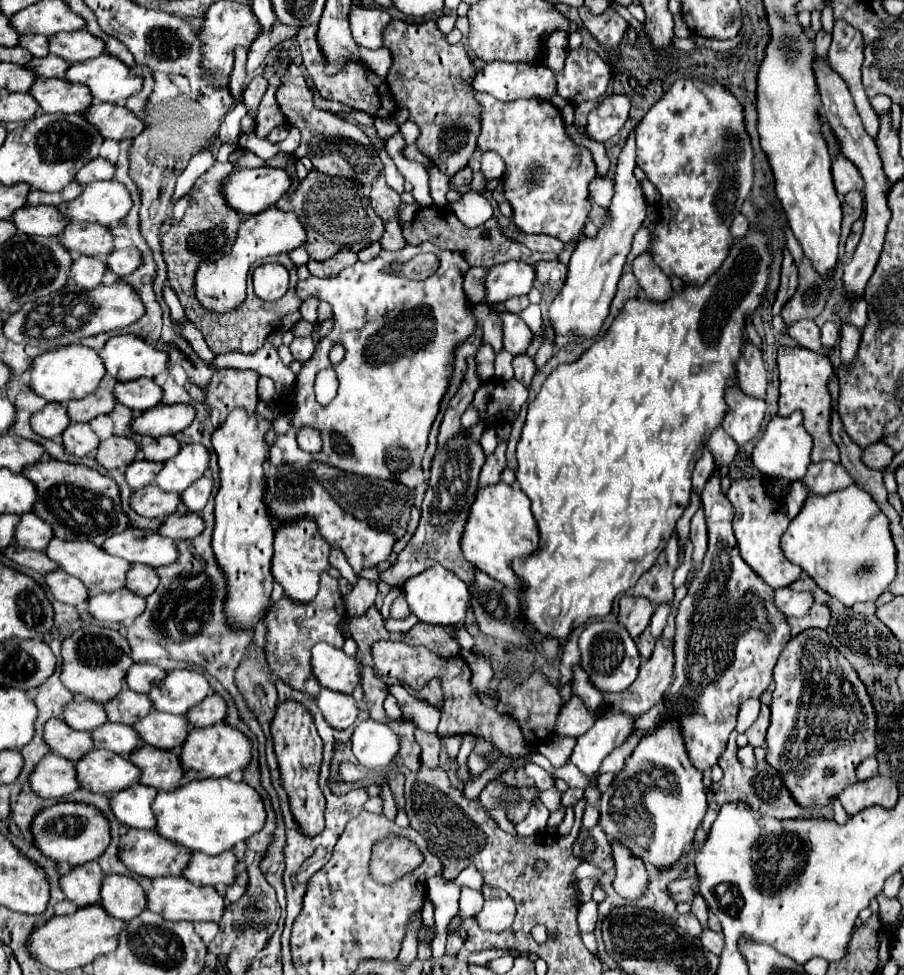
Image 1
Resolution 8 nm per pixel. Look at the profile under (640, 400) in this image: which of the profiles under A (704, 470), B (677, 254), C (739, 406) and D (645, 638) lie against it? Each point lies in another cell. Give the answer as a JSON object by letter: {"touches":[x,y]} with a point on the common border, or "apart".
{"A":{"touches":[694,465]},"B":{"touches":[716,271]},"C":{"touches":[725,400]},"D":"apart"}

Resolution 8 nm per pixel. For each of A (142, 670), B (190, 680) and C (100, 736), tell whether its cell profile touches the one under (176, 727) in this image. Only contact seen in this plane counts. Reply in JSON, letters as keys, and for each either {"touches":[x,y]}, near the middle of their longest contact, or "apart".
{"A":"apart","B":{"touches":[168,713]},"C":{"touches":[137,733]}}

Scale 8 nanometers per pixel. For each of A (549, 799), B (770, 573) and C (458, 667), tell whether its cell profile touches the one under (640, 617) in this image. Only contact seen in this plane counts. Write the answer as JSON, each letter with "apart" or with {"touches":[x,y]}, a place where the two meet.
{"A":"apart","B":"apart","C":"apart"}

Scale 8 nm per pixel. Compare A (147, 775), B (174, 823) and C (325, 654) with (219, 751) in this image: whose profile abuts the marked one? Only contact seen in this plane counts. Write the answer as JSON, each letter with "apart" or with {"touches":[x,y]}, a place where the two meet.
{"A":{"touches":[181,767]},"B":{"touches":[206,778]},"C":"apart"}

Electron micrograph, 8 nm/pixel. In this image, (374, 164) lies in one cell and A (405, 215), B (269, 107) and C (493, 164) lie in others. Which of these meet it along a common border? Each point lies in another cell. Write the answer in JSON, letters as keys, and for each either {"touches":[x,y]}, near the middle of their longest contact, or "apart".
{"A":"apart","B":{"touches":[275,96]},"C":"apart"}

